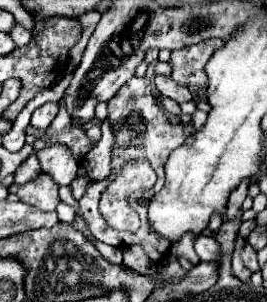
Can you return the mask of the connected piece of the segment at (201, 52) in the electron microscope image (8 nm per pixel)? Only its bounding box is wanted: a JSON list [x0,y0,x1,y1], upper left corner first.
[172,39,224,89]

